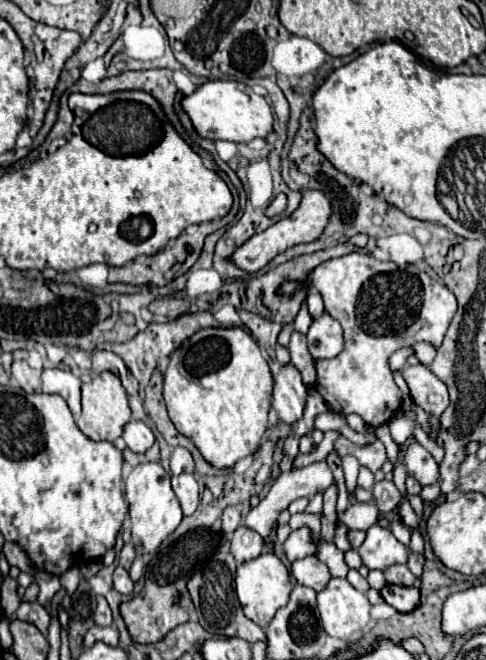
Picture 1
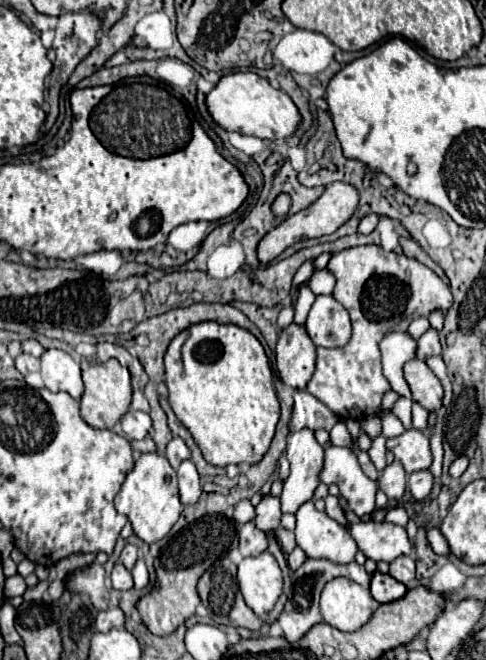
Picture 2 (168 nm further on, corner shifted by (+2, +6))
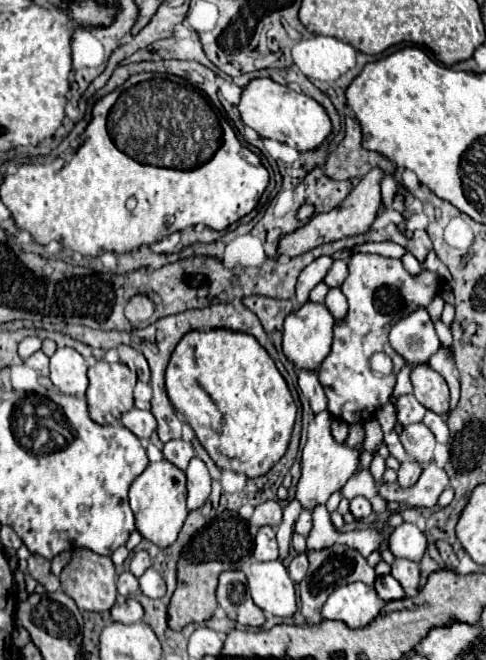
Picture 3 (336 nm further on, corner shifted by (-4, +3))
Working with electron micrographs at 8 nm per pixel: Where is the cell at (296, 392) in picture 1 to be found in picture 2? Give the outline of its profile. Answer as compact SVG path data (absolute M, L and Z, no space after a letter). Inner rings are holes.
M291 322L279 332L277 340L277 370L285 384L305 390L315 368L317 346L305 332L305 326Z

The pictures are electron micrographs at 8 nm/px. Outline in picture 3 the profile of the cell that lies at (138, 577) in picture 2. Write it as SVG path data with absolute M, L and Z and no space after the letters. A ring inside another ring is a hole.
M149 567L149 569L141 575L139 585L141 585L143 595L147 595L147 597L151 597L151 599L159 599L159 597L165 595L165 581L163 581L163 577L161 577L153 567Z

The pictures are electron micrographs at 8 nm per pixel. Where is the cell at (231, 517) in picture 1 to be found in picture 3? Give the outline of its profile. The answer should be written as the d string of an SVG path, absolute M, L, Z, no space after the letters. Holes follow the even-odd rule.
M265 501L265 503L257 505L251 519L249 519L249 523L255 525L255 527L263 527L263 525L277 527L281 523L281 505L279 505L279 501Z

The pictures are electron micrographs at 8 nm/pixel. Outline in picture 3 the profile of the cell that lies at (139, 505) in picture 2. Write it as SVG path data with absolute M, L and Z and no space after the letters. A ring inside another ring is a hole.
M167 459L157 461L157 463L149 463L147 469L129 487L129 503L135 513L137 531L145 539L155 543L157 547L169 547L171 543L175 543L175 539L183 527L183 521L189 513L185 499L187 499L185 473L179 471Z

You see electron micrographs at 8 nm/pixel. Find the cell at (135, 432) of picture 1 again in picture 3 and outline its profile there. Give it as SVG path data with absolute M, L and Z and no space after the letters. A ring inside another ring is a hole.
M133 407L131 411L121 415L121 425L127 427L135 437L139 437L141 441L147 441L151 437L151 433L157 427L157 421L153 417L151 411L141 411L137 407Z

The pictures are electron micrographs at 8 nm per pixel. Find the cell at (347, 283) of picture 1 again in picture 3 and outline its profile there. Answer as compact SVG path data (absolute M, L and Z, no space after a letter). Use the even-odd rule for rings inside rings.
M371 253L351 255L347 267L349 277L341 285L341 291L349 301L349 313L343 323L335 325L331 353L319 365L317 377L329 399L329 413L335 419L355 425L371 421L377 409L389 401L395 385L395 375L405 365L387 341L391 327L397 321L409 317L419 307L429 307L433 297L439 293L441 279L437 273L427 269L423 269L419 275L409 275L401 259L389 259ZM377 351L383 351L393 359L393 373L387 377L375 375L369 367L369 357Z

